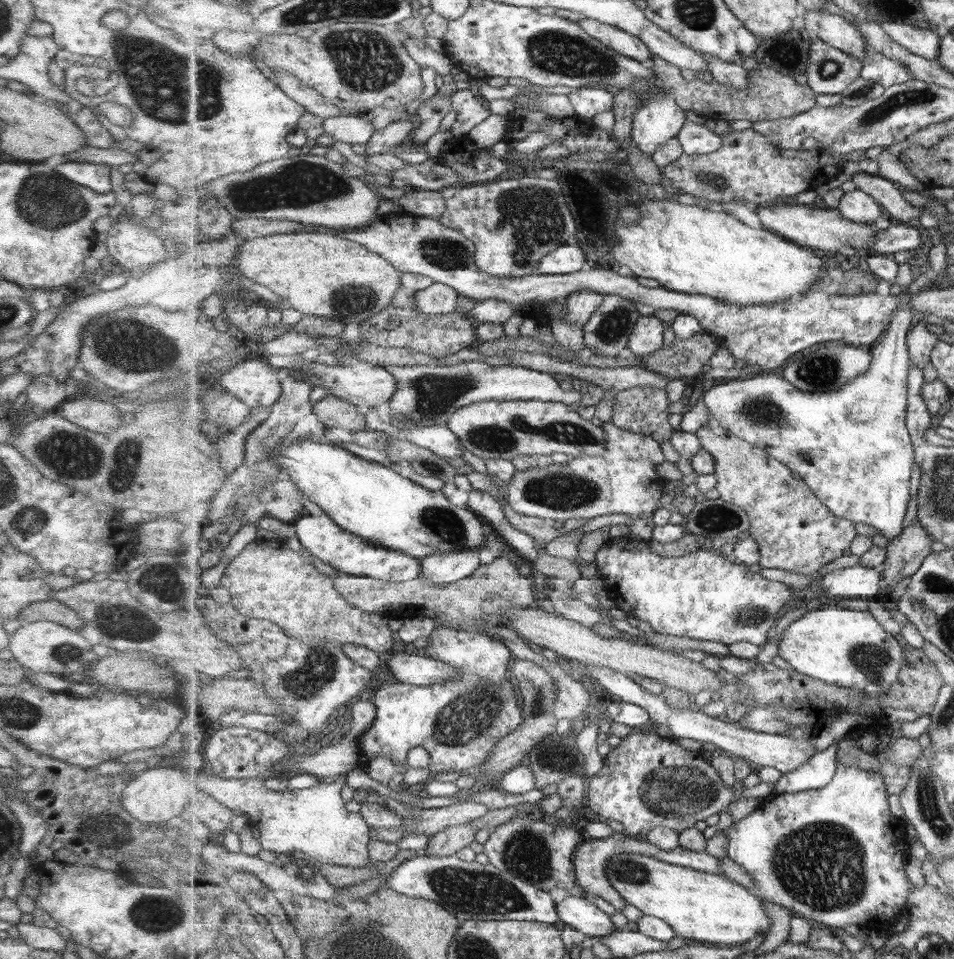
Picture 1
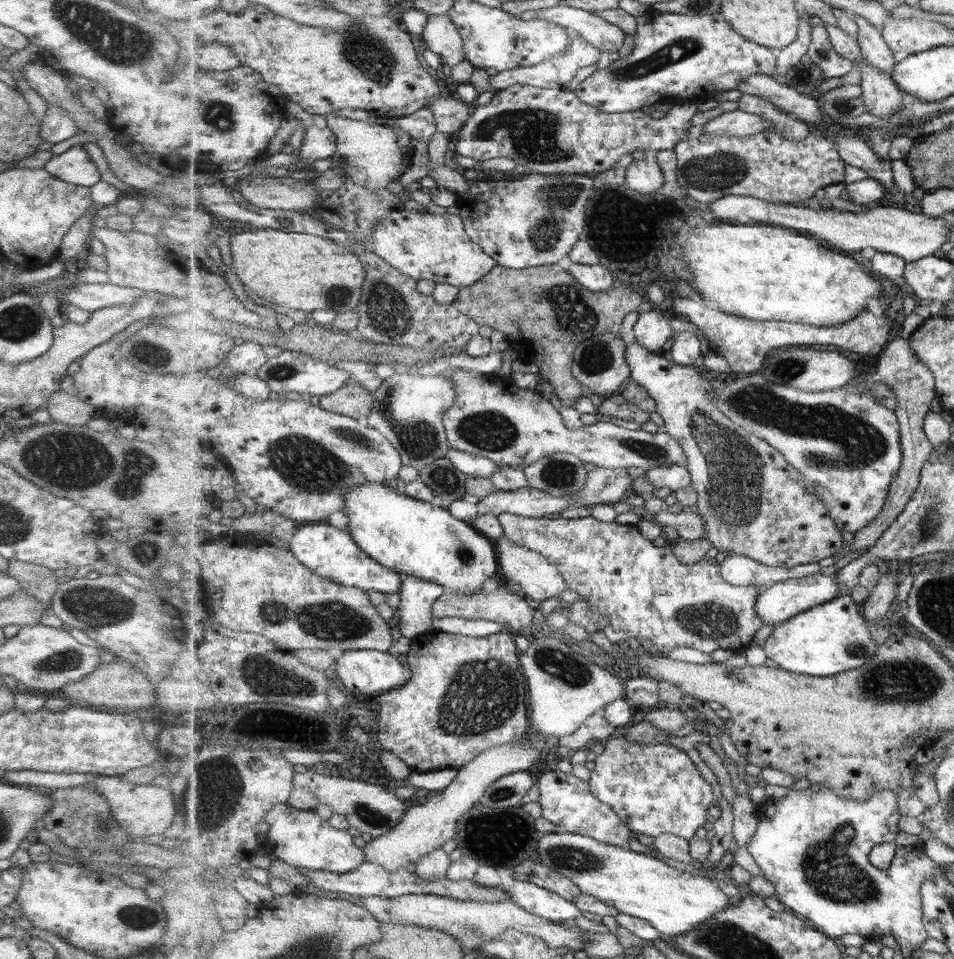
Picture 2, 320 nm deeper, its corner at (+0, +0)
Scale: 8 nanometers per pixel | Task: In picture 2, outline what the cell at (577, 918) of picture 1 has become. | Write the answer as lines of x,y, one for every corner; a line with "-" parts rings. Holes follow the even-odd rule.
514,879
513,886
505,890
507,894
509,894
509,897
513,899
513,902
516,902
525,911
549,919
551,922
570,924
573,918
579,918
579,916
581,916
581,910
574,904
573,901
566,900
559,894
550,892
550,890
537,886
537,884

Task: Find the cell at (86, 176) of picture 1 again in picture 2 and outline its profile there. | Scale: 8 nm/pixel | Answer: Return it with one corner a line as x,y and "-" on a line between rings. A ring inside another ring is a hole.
80,145
71,146
65,152
53,155
44,163
42,169
75,186
88,187
99,181
97,168

